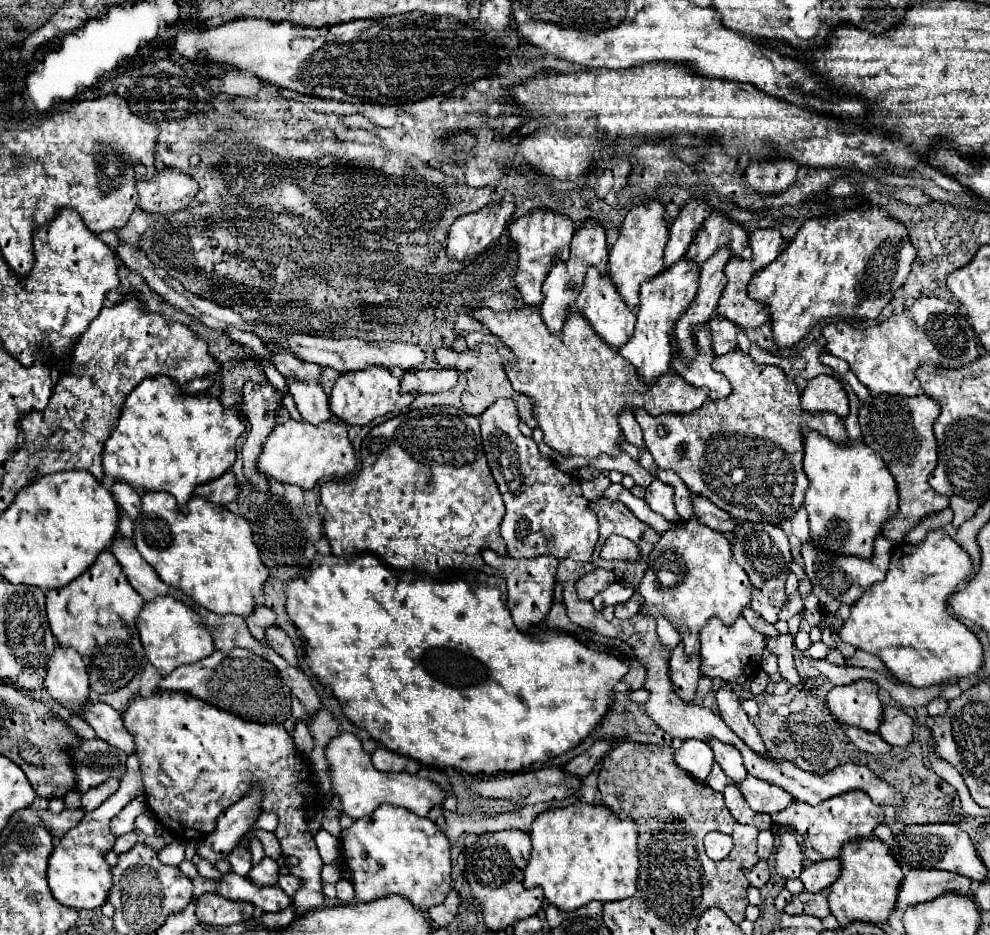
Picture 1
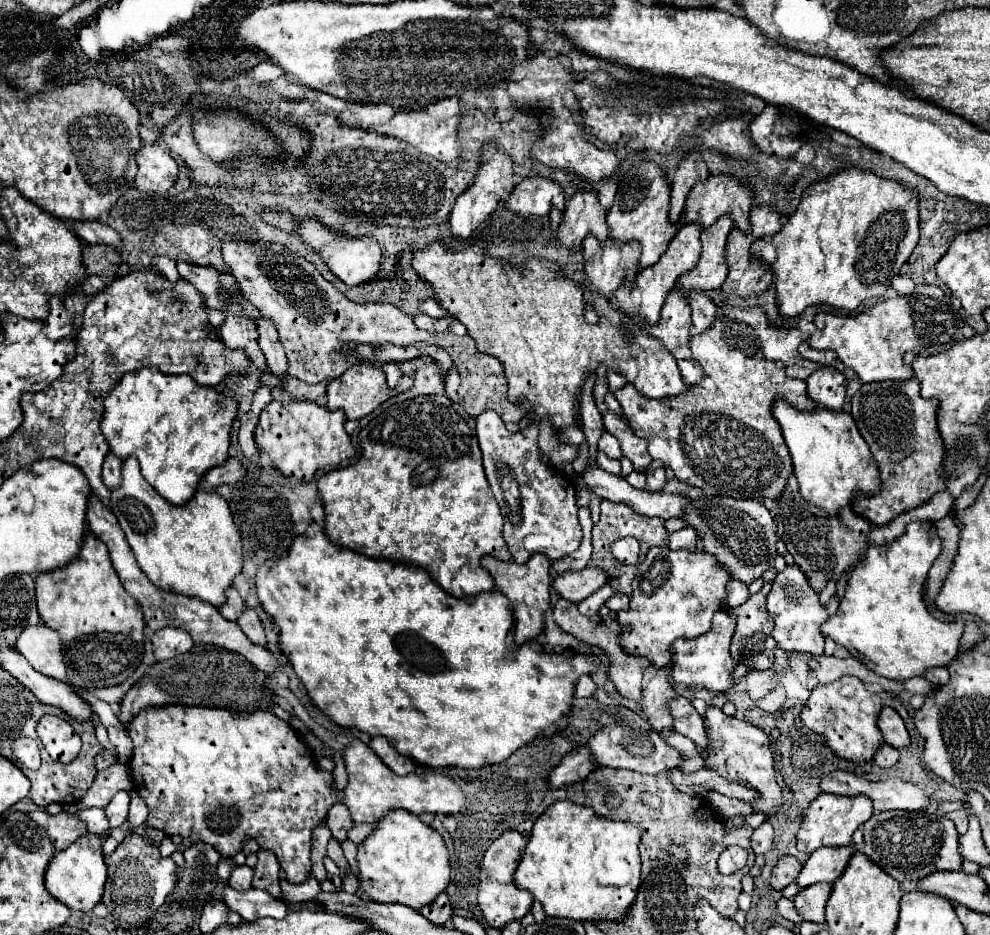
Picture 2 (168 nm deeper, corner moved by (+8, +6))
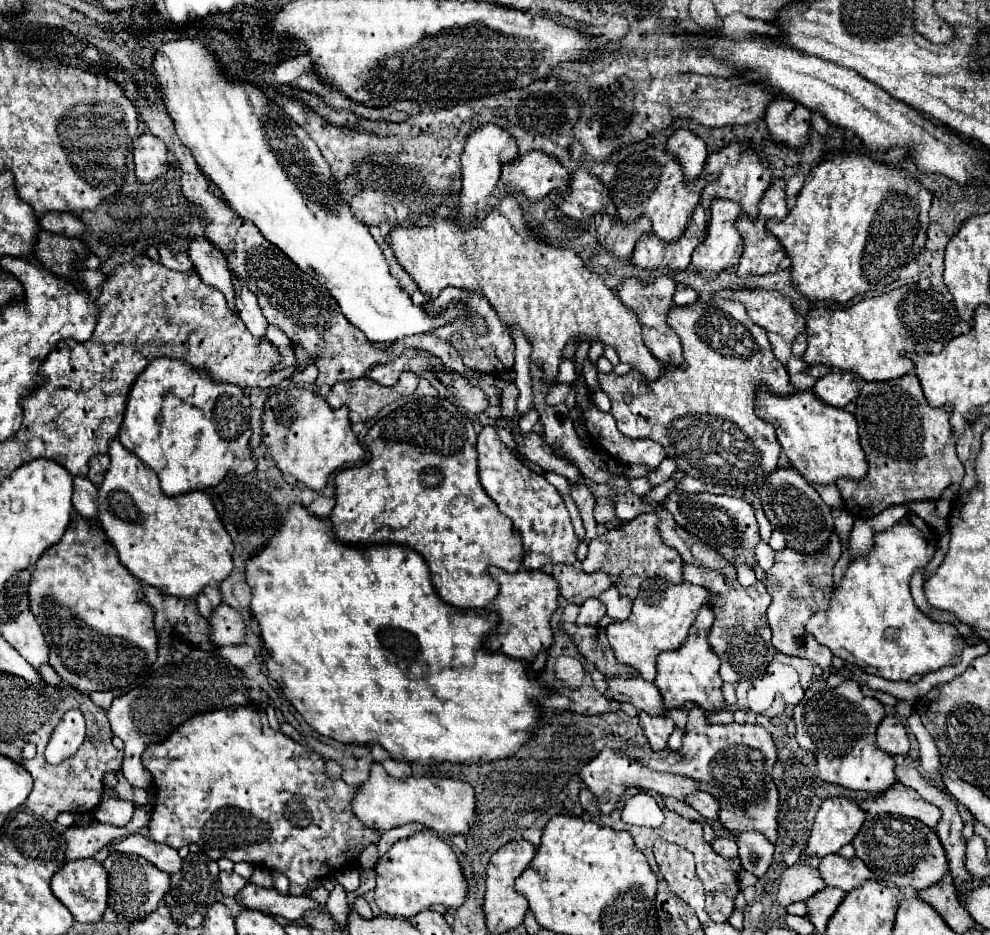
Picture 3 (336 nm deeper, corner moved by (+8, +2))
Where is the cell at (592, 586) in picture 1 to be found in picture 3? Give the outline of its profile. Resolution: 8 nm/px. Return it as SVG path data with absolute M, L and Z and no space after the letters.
M559 564L553 568L551 576L559 582L559 592L567 602L583 604L587 598L601 596L609 586L611 580L605 572L593 572L587 574L583 570L575 570L573 566Z

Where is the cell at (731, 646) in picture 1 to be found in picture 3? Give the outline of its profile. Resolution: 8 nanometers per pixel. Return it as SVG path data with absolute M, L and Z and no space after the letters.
M703 608L695 620L695 624L691 626L691 634L685 640L685 644L677 650L669 650L659 654L657 658L657 678L655 678L655 686L659 688L663 702L669 710L673 708L681 708L687 702L693 702L697 706L701 706L707 712L717 712L723 710L727 706L723 694L721 694L721 678L719 678L719 658L715 654L715 650L709 644L709 632L713 628L715 622L715 614L711 608Z

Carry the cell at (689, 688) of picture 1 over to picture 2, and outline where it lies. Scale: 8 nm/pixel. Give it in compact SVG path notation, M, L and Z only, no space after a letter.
M649 666L643 674L643 700L641 708L651 722L655 732L665 732L667 728L673 728L673 718L667 710L667 692L675 692L669 682L669 666L667 668L655 668Z

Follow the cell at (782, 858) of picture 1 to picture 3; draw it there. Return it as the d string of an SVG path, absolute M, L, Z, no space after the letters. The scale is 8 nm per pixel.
M795 864L787 868L779 880L777 902L781 906L787 906L795 900L807 900L823 888L825 882L819 878L819 872L815 868L809 868L805 864Z

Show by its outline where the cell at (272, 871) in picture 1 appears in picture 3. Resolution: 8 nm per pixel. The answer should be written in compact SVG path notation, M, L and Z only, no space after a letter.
M221 872L219 874L219 884L221 884L221 892L225 896L235 896L247 884L247 880L241 878L235 872Z

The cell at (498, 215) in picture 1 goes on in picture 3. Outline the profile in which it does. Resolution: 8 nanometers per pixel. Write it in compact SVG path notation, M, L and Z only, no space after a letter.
M485 124L467 138L465 150L461 154L461 166L463 166L461 194L459 194L459 220L461 222L475 222L479 212L489 206L493 188L497 186L497 180L501 174L501 166L505 162L513 162L517 156L519 156L519 150L515 146L515 138L507 134L507 130L501 130L495 124Z

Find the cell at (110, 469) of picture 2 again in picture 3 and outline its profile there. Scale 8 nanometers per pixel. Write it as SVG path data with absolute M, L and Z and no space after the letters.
M97 454L95 458L91 458L91 466L89 466L87 478L89 478L95 486L99 486L99 484L103 482L103 476L105 476L105 472L107 472L107 468L109 468L109 462L111 462L111 458L109 458L107 454Z

